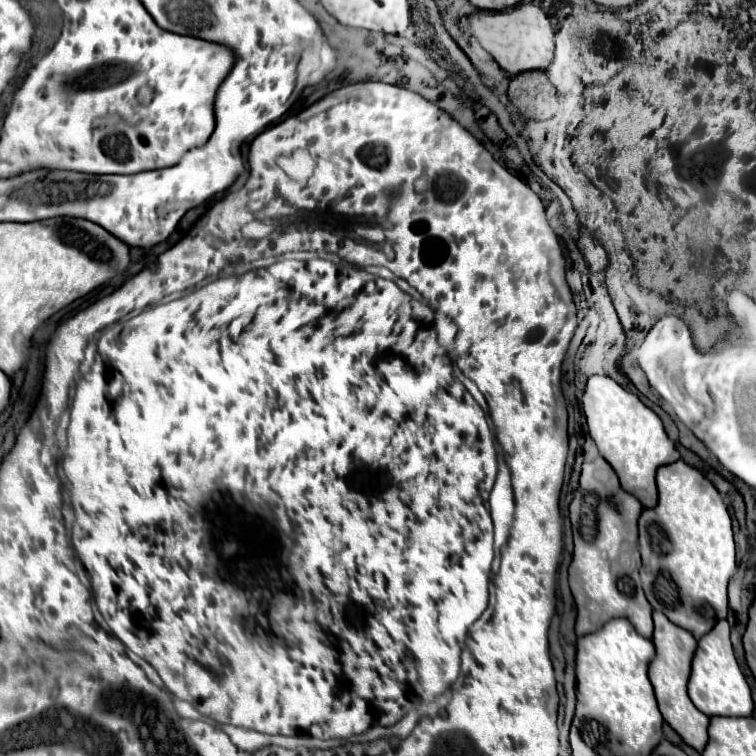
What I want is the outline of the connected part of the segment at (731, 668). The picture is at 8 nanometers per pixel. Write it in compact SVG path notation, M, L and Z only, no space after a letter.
M719 620L711 632L699 638L695 658L691 662L691 678L687 684L687 692L695 708L707 716L751 716L753 712L751 690L735 660L729 632L731 630L727 620Z

